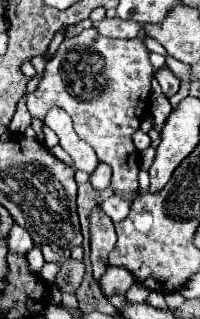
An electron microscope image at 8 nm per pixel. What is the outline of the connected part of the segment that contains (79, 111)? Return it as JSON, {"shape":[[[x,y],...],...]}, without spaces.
{"shape":[[[91,27],[59,45],[47,63],[43,81],[27,97],[27,107],[39,119],[51,107],[65,109],[73,119],[75,133],[95,149],[101,163],[111,167],[113,193],[135,199],[139,151],[133,145],[133,133],[139,129],[151,105],[151,77],[153,65],[141,39],[111,39]]]}

